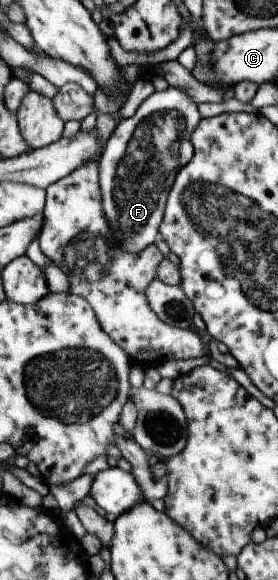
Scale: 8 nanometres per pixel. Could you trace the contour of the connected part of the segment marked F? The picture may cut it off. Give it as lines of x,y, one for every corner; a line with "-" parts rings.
171,86
166,92
154,92
140,104
131,117
121,119
108,140
100,157
100,186
103,189
104,212
107,213
113,238
118,242
122,255
142,254
160,239
158,234
161,234
160,226
163,223
168,197
179,172
194,156
192,134
203,119
194,95
191,97
186,90

